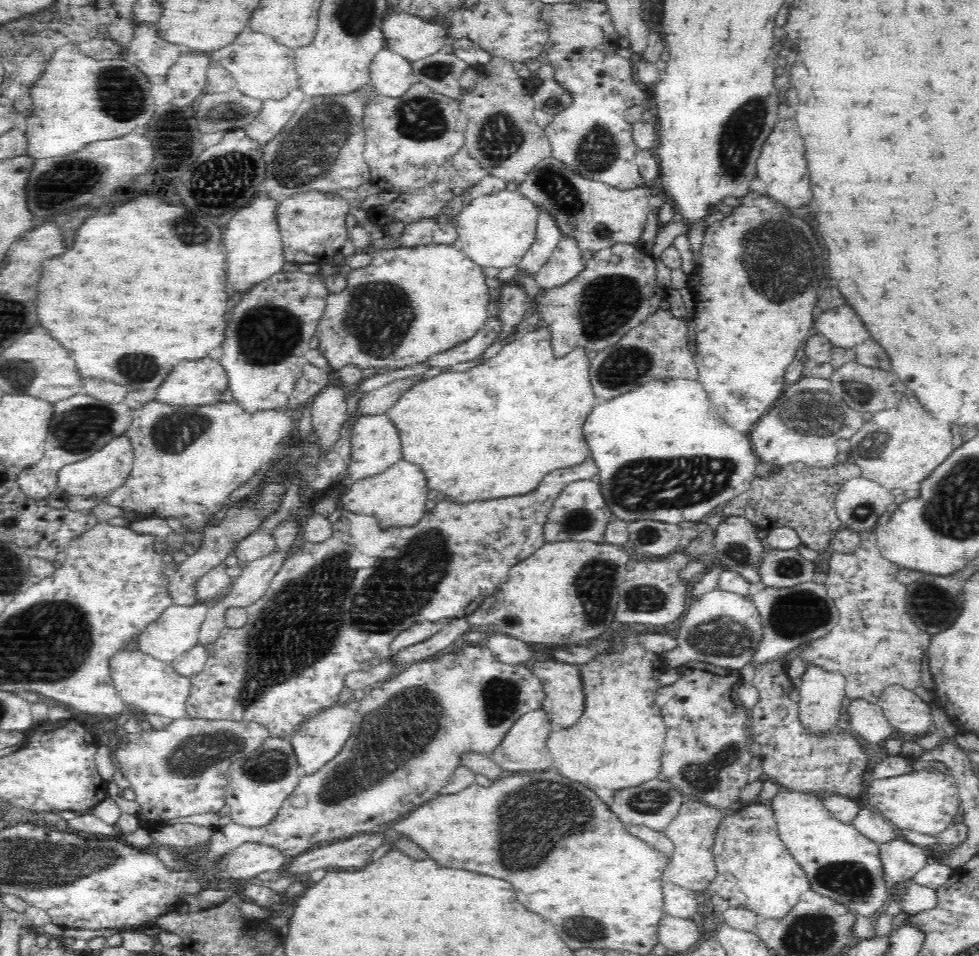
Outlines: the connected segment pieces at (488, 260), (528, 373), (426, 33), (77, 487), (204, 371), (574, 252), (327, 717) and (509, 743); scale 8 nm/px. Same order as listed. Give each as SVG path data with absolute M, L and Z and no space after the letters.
M500 190L488 192L461 206L457 216L457 247L480 266L510 268L528 252L534 242L538 210L518 192Z
M546 325L536 327L536 330L532 332L520 331L514 334L514 340L510 340L508 344L504 344L496 356L487 358L484 364L478 364L478 366L472 366L468 372L444 372L434 376L434 378L428 378L428 380L422 380L418 384L415 384L399 396L396 402L387 410L388 416L392 419L392 422L396 425L399 432L399 439L401 440L401 450L403 453L403 459L411 462L416 462L424 468L426 476L428 476L428 486L432 490L440 490L443 498L457 500L460 502L472 502L472 500L486 500L495 499L507 496L520 496L528 494L538 488L540 480L544 479L544 476L548 475L550 470L556 470L556 468L568 468L568 466L576 466L582 464L588 456L588 444L584 440L584 434L582 434L582 426L584 426L584 420L586 416L592 412L594 408L594 392L592 392L592 386L590 386L590 374L588 374L588 366L590 366L590 358L588 358L588 352L586 347L572 348L568 354L564 356L558 356L553 351L551 345L551 332Z
M390 12L382 21L382 35L388 48L410 62L435 54L448 44L442 22L426 20L407 12Z
M125 433L108 437L104 446L96 450L90 457L76 462L73 466L66 466L57 480L59 494L67 495L101 495L118 488L132 470L134 460L133 447Z
M208 356L200 360L180 360L158 387L156 399L168 404L184 405L188 403L186 386L218 390L218 394L222 394L228 389L228 377L224 368Z
M562 236L550 259L533 274L536 286L547 290L566 284L583 269L585 256L572 239Z
M345 704L332 705L304 720L288 737L300 770L311 773L327 760L330 760L340 750L340 747L344 745L344 741L347 741L355 721L354 708L352 708L352 705L348 706Z
M538 708L525 712L510 726L500 744L497 744L496 748L488 753L488 756L506 772L527 771L528 769L540 771L541 769L552 768L553 760L549 755L545 740L554 729L555 726L544 709Z

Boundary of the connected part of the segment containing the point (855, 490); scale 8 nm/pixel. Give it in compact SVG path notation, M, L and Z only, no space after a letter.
M861 477L851 481L846 480L838 488L838 492L836 492L834 497L837 518L847 529L852 529L857 532L860 532L860 530L872 530L877 526L878 518L894 502L894 493L878 484L874 479Z

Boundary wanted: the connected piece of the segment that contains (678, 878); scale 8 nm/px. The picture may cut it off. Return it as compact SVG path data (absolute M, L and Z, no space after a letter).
M681 802L678 814L663 828L663 833L673 842L673 851L667 857L661 880L686 887L697 894L706 893L715 875L711 848L711 836L723 817L722 810L702 802Z

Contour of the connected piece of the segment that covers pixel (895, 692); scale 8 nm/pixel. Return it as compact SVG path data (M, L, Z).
M889 684L880 691L877 702L889 724L904 735L927 736L933 730L930 706L902 685Z

